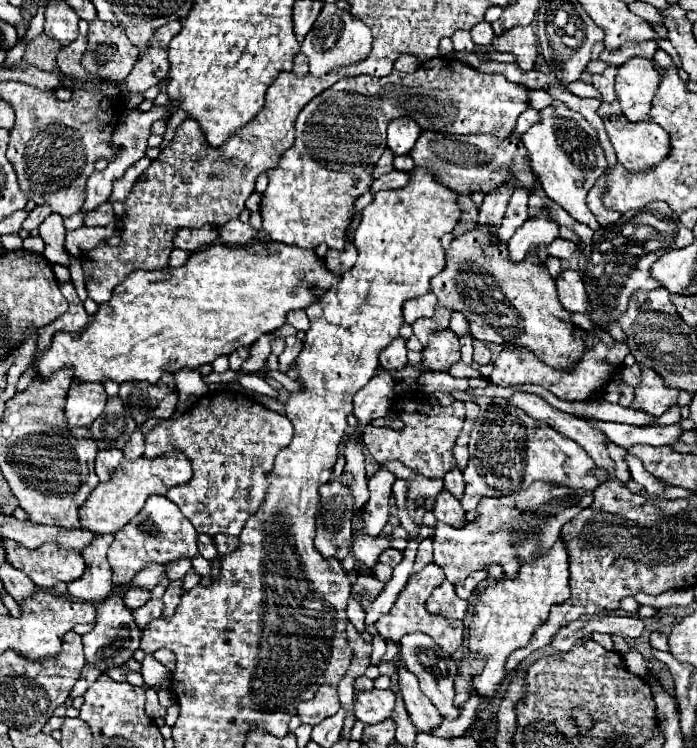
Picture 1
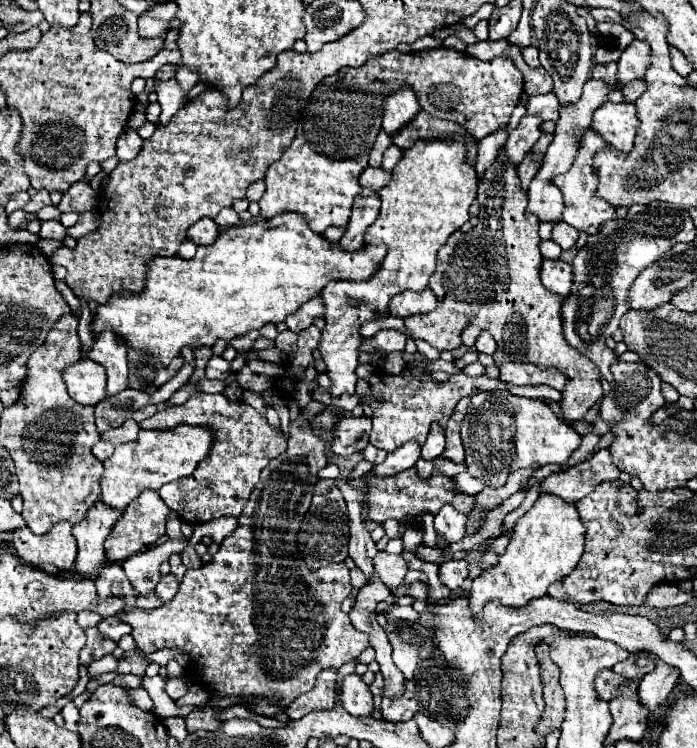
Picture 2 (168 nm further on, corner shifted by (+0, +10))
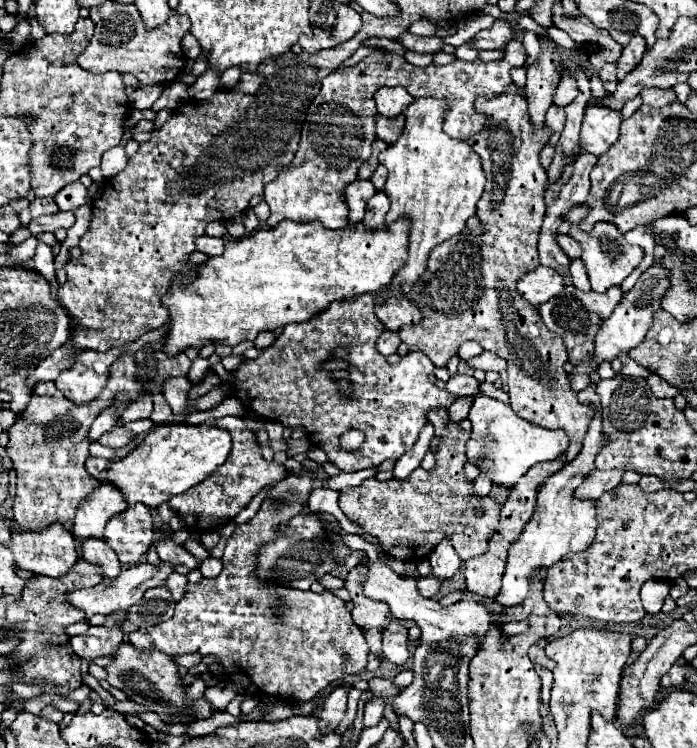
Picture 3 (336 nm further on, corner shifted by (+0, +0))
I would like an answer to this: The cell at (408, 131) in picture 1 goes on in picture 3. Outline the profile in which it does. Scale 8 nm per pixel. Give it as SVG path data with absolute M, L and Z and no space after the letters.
M379 88L375 92L375 102L377 102L377 112L385 118L395 118L405 112L405 108L413 102L413 96L405 88Z

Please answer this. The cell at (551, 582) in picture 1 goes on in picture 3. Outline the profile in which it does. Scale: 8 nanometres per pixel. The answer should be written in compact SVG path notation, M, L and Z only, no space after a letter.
M595 412L593 420L589 424L589 430L585 434L583 448L577 454L577 458L571 464L567 464L563 470L553 474L545 482L545 486L539 490L537 506L535 506L531 520L525 524L519 538L509 548L507 568L503 574L503 588L495 596L495 602L503 604L505 608L513 608L513 606L521 604L527 598L527 592L531 590L533 572L547 570L553 564L557 564L561 558L565 558L567 554L583 552L593 542L595 526L597 526L595 502L579 500L573 496L573 492L583 482L583 478L595 468L593 462L595 462L595 456L603 444L605 444L605 440L601 436L601 414Z

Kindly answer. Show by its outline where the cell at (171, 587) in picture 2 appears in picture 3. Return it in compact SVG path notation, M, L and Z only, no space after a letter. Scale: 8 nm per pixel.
M173 572L173 574L169 576L169 580L165 582L165 586L167 586L167 590L171 592L171 596L173 596L175 602L185 594L185 584L187 584L187 578L185 578L185 576L179 576L177 572Z

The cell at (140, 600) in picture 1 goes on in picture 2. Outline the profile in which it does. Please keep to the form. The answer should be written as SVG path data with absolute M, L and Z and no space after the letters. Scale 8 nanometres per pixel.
M165 540L159 546L153 546L147 552L135 554L131 558L127 558L127 562L123 562L123 570L125 576L133 582L135 590L139 594L147 594L151 592L157 582L159 582L159 566L163 560L167 560L173 552L183 552L187 546L187 542L175 542L175 540Z

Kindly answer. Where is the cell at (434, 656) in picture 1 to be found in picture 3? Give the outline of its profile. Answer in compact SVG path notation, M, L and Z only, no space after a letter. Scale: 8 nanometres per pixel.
M389 622L383 628L383 656L401 668L409 664L411 648L409 648L409 634L405 626L397 622Z

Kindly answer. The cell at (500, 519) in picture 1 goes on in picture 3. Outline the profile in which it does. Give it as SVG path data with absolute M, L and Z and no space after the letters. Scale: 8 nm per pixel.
M593 470L583 484L575 490L575 496L581 500L597 500L603 492L615 490L621 484L623 472L603 472L603 470Z

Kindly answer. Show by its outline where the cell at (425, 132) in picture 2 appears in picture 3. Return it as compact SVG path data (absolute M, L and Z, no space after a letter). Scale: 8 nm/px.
M377 116L377 138L385 140L387 144L393 144L405 128L405 116L395 116L395 118L385 118Z

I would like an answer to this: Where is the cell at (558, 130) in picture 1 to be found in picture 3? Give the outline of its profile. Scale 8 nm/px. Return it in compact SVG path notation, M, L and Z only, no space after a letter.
M575 204L563 216L563 222L569 224L569 236L573 236L581 244L581 248L583 248L581 260L587 266L587 274L589 274L589 280L591 280L591 288L597 290L597 292L605 292L611 286L619 286L639 266L639 262L643 260L643 248L629 244L623 238L623 234L619 234L619 230L613 224L607 224L607 222L597 222L591 232L581 230L579 224L581 224L581 220L589 212L591 212L591 208L587 204Z

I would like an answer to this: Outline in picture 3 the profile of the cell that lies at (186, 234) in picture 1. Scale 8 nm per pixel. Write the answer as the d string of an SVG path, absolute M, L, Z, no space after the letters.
M203 234L195 240L195 246L199 252L207 256L219 256L219 252L223 252L223 238L213 238L213 236Z

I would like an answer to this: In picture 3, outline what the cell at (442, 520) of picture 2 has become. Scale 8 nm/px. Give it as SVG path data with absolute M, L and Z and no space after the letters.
M441 540L439 546L429 554L431 558L431 574L439 574L443 580L451 578L455 570L461 566L461 558L457 556L453 544L449 540Z

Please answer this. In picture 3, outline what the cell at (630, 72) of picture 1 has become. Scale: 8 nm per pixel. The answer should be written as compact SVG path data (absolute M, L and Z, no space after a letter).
M633 36L631 42L623 48L623 54L621 54L619 64L617 64L617 78L619 80L623 80L639 64L639 60L645 54L645 50L647 50L645 40L641 36Z

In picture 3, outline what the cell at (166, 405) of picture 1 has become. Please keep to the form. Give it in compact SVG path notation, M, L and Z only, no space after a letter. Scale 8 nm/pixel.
M113 428L113 430L109 432L109 434L101 436L101 438L99 438L99 442L101 442L103 446L111 446L111 448L121 448L121 446L129 444L129 442L131 442L133 438L135 438L135 434L133 434L133 432L125 430L125 428Z

